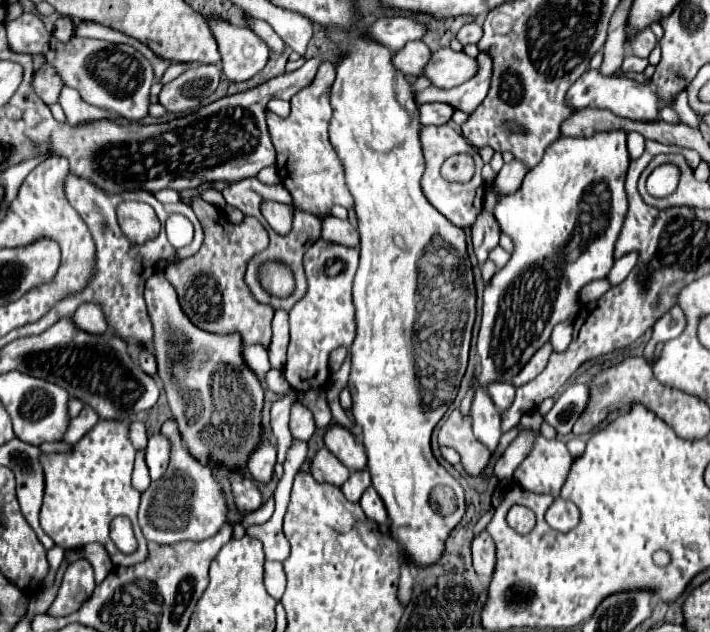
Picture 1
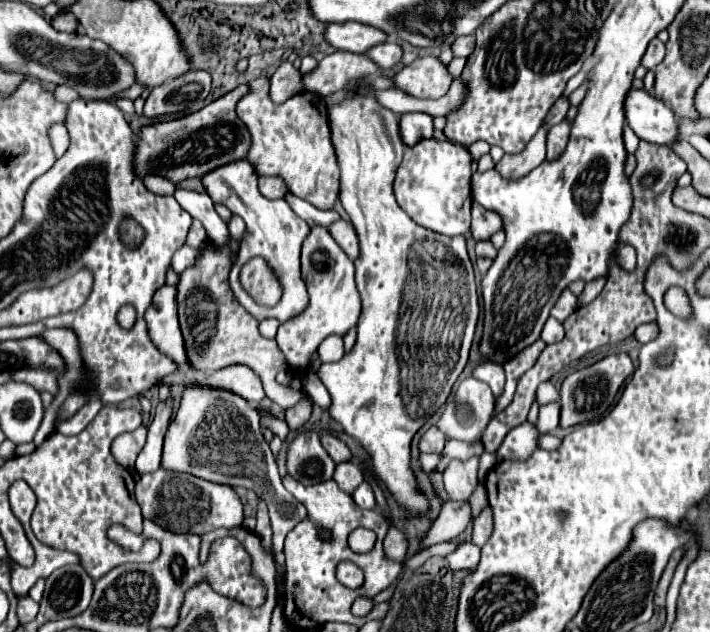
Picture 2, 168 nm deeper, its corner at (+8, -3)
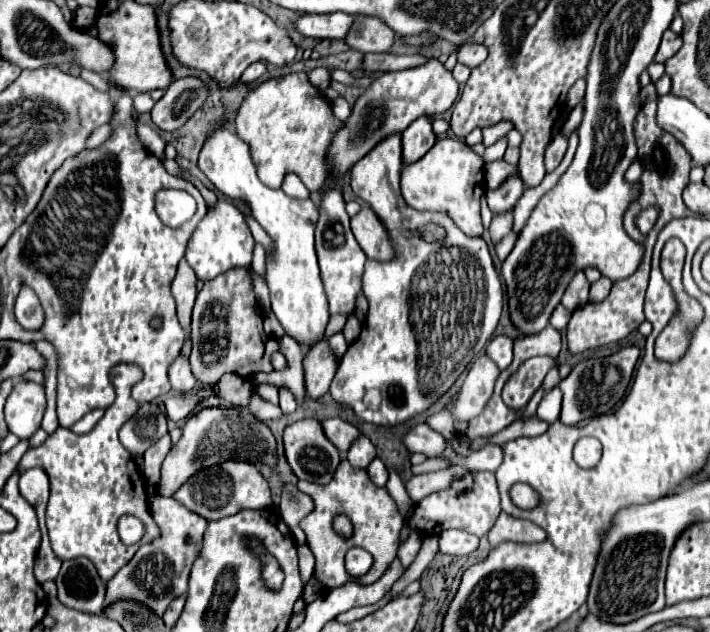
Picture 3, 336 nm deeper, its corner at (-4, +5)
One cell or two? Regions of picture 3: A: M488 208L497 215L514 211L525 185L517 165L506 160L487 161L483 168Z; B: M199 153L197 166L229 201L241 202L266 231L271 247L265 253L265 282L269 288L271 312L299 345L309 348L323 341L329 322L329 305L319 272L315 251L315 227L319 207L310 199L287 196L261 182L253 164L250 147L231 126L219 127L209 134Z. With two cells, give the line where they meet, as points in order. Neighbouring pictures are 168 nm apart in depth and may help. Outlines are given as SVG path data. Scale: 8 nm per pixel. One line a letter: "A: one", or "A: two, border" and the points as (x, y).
A: two, border (519, 176), (510, 177), (494, 189), (487, 190)
B: one

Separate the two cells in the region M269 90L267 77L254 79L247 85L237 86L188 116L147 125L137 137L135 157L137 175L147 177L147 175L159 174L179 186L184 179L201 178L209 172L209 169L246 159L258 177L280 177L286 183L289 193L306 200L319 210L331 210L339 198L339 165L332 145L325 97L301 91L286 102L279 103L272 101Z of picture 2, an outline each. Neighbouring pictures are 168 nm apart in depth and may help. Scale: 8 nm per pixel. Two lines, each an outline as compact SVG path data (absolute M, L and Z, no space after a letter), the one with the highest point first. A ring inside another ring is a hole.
M261 77L252 80L248 92L236 104L236 115L248 129L251 143L246 160L258 177L280 177L286 183L288 191L306 200L319 210L331 210L339 198L339 165L332 145L328 120L328 107L325 97L316 93L301 91L284 103L272 101L269 96L269 79Z
M240 85L221 98L203 106L197 112L180 119L159 121L147 125L137 137L135 169L137 175L159 174L175 185L184 179L201 178L209 169L218 168L235 160L246 159L251 143L248 129L236 115L236 104L248 92L248 85Z

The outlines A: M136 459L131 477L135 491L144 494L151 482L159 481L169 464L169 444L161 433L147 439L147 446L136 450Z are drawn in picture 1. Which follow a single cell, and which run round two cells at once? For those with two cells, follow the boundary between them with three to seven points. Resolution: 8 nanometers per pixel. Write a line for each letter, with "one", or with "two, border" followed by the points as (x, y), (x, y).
A: two, border (145, 448), (144, 459), (151, 481)

